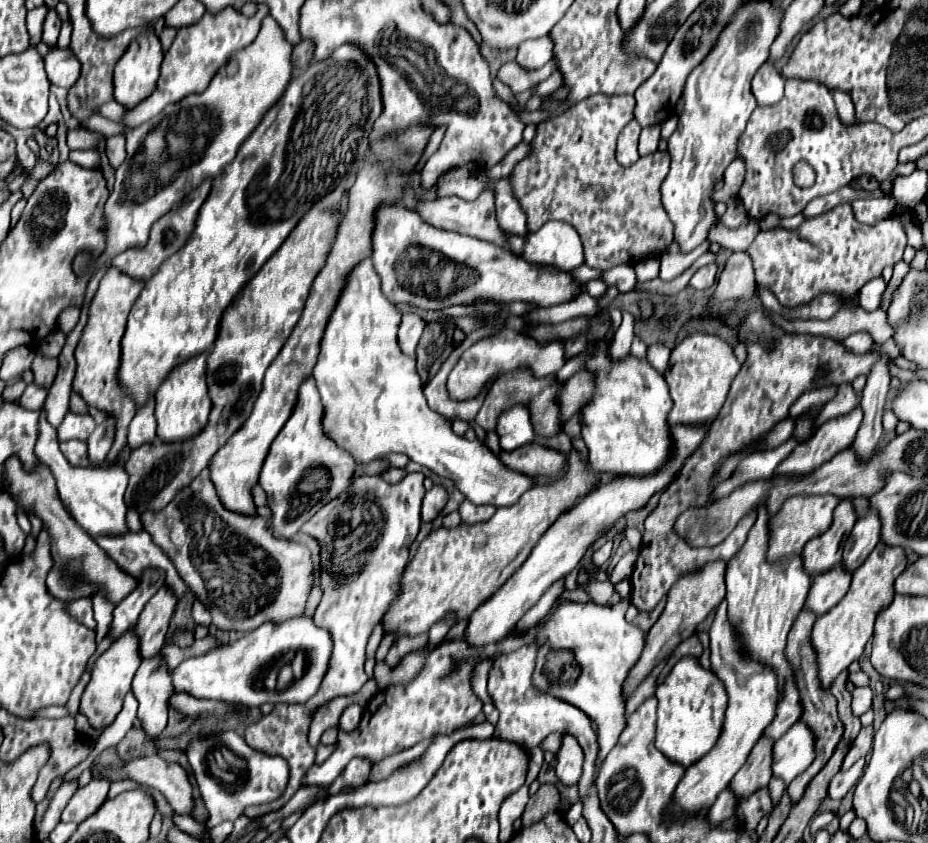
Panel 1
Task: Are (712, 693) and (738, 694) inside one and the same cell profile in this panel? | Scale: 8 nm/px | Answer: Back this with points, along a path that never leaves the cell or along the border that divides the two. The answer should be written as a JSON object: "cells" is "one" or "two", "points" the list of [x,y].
{"cells":"two","points":[[714,748],[723,730],[724,716],[728,707],[728,697],[723,682],[710,670]]}

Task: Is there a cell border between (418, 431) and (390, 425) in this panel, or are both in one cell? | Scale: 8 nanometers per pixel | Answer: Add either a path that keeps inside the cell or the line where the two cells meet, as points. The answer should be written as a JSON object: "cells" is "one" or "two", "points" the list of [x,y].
{"cells":"one","points":[[417,430]]}

